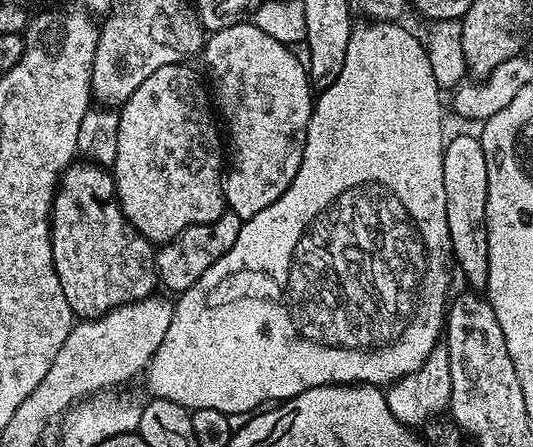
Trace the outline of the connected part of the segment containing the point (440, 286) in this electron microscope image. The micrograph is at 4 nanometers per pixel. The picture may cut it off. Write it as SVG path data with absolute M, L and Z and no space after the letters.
M369 21L364 25L366 27L357 25L353 28L353 36L347 45L347 57L343 61L343 73L339 73L337 78L338 83L331 85L326 91L320 92L316 96L311 121L307 125L307 141L303 149L301 168L291 181L289 188L274 203L267 205L267 209L263 209L263 213L255 213L255 217L244 220L239 229L239 237L235 237L235 245L231 245L231 249L227 253L223 253L223 257L219 257L219 261L215 261L215 265L211 265L211 269L207 269L207 273L203 273L203 277L199 277L199 281L195 281L195 285L191 285L191 289L180 292L176 296L171 325L167 325L167 337L163 337L163 345L159 345L155 357L143 372L143 379L149 382L150 392L148 394L152 398L170 399L188 408L190 412L199 409L219 409L219 413L230 416L233 414L244 415L248 411L256 412L268 404L265 403L268 399L273 399L272 401L293 399L299 393L303 393L312 387L368 383L375 387L384 388L388 384L396 383L404 375L415 373L431 357L431 351L442 342L447 318L447 296L450 294L449 278L455 275L455 248L451 241L451 233L447 233L447 192L443 189L443 153L447 142L447 135L441 132L441 95L443 95L443 91L437 86L435 73L431 73L429 53L422 40L420 43L407 28L400 27L402 24L397 21L388 23Z

